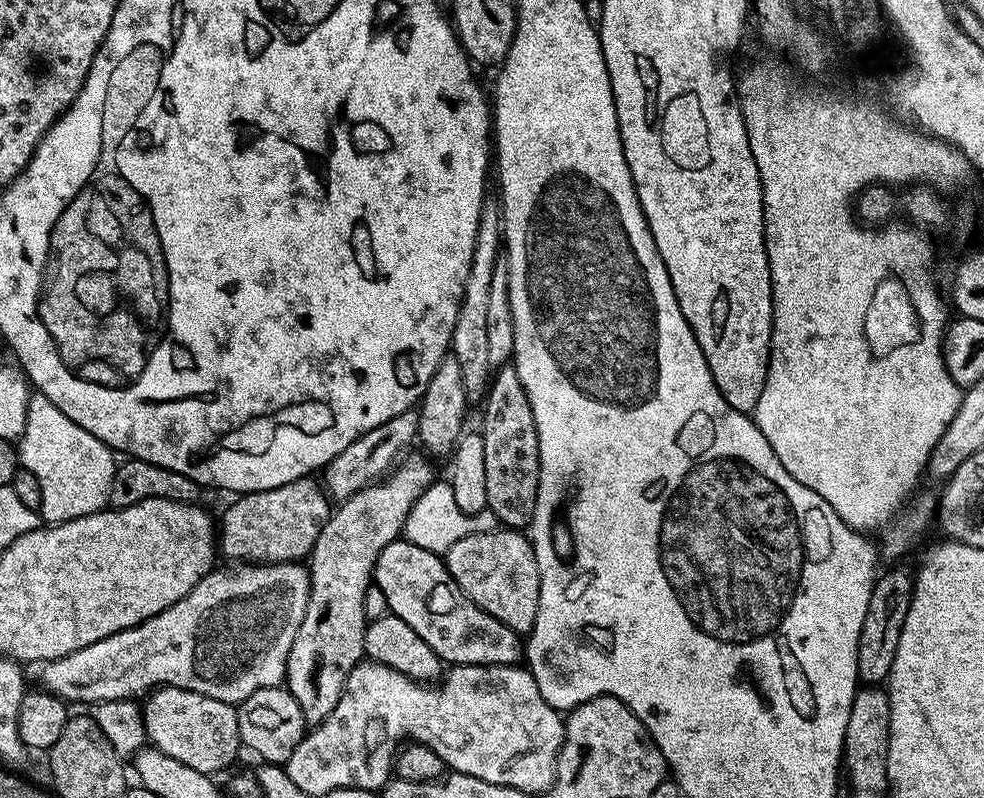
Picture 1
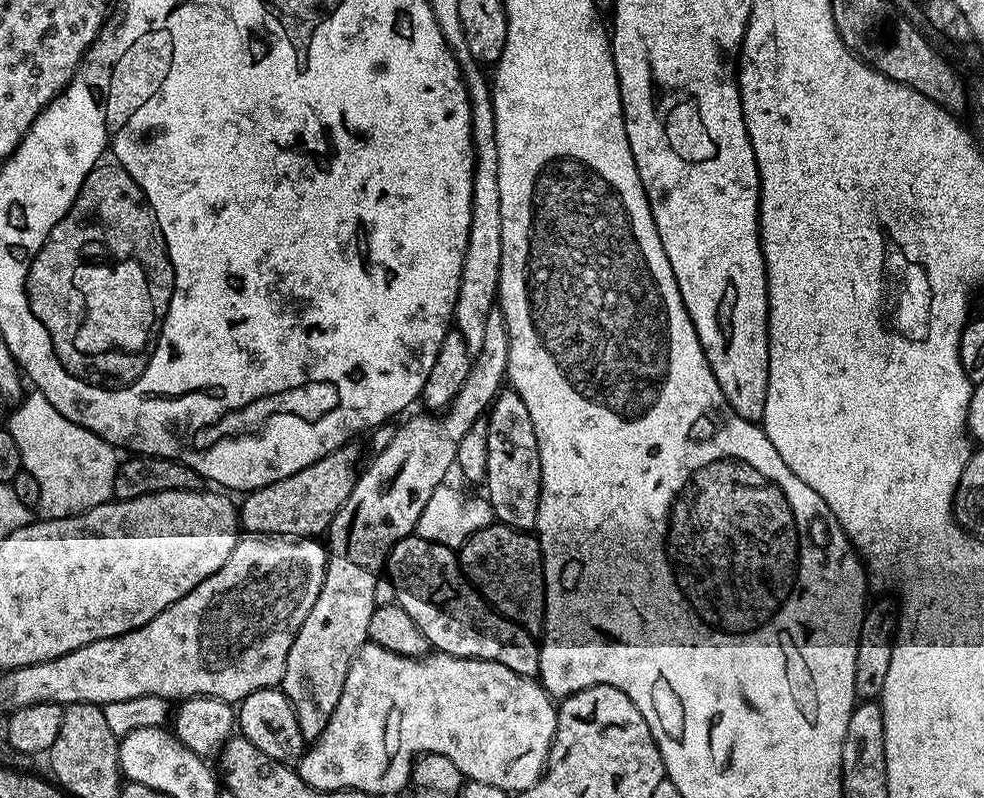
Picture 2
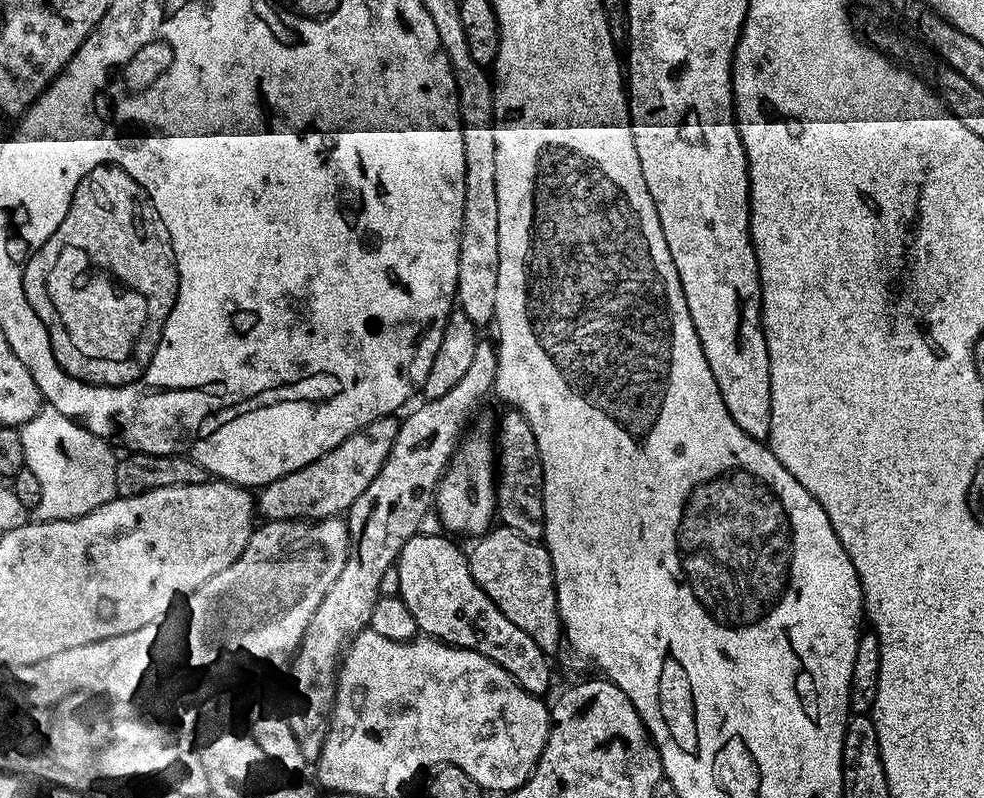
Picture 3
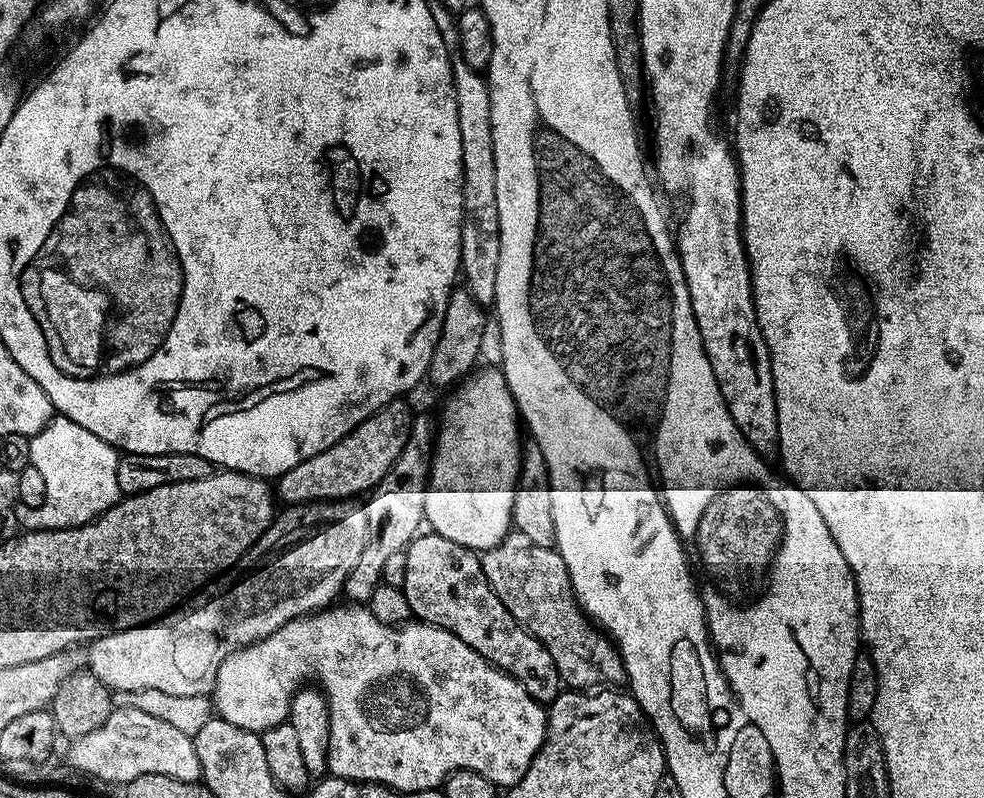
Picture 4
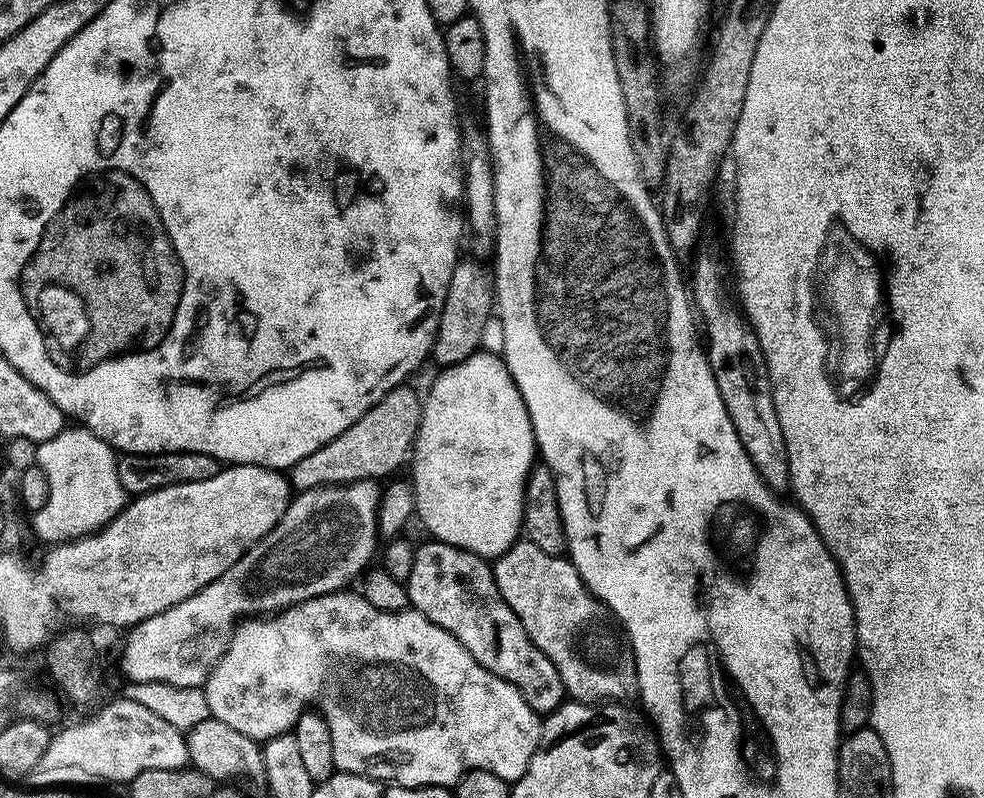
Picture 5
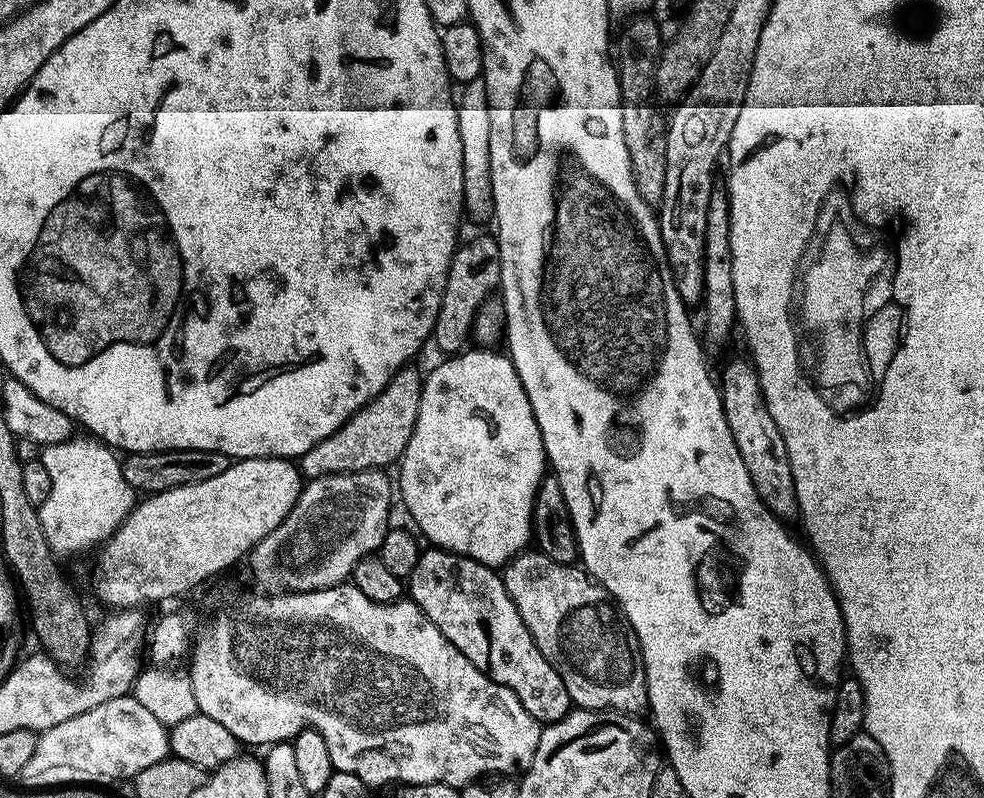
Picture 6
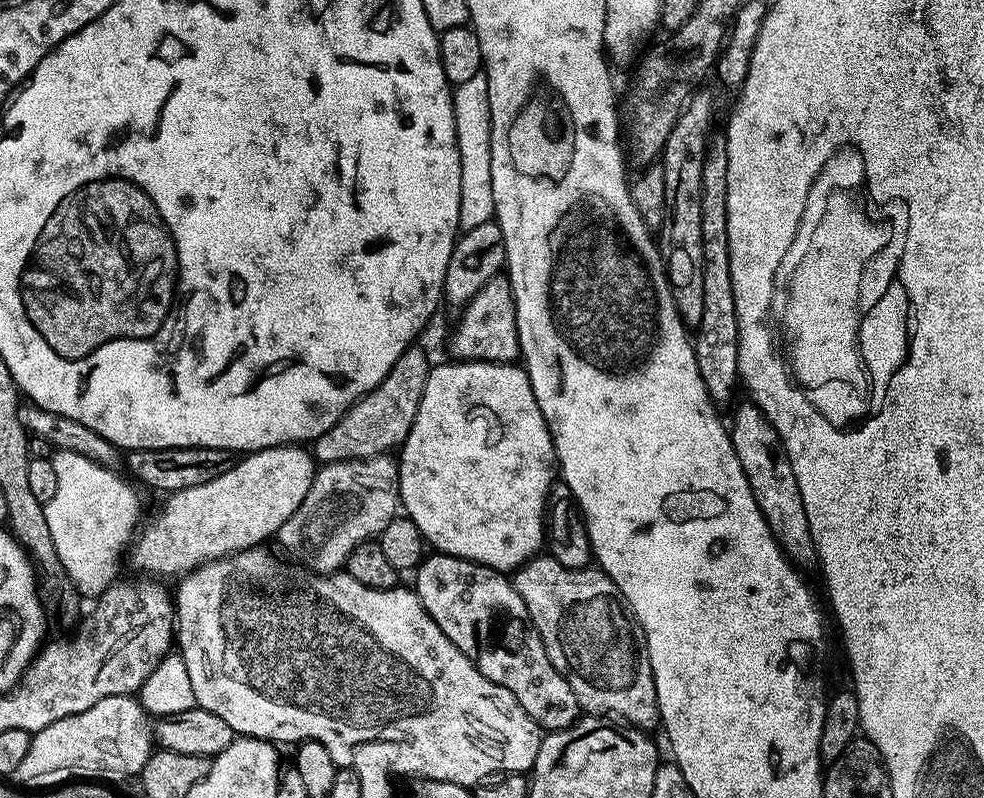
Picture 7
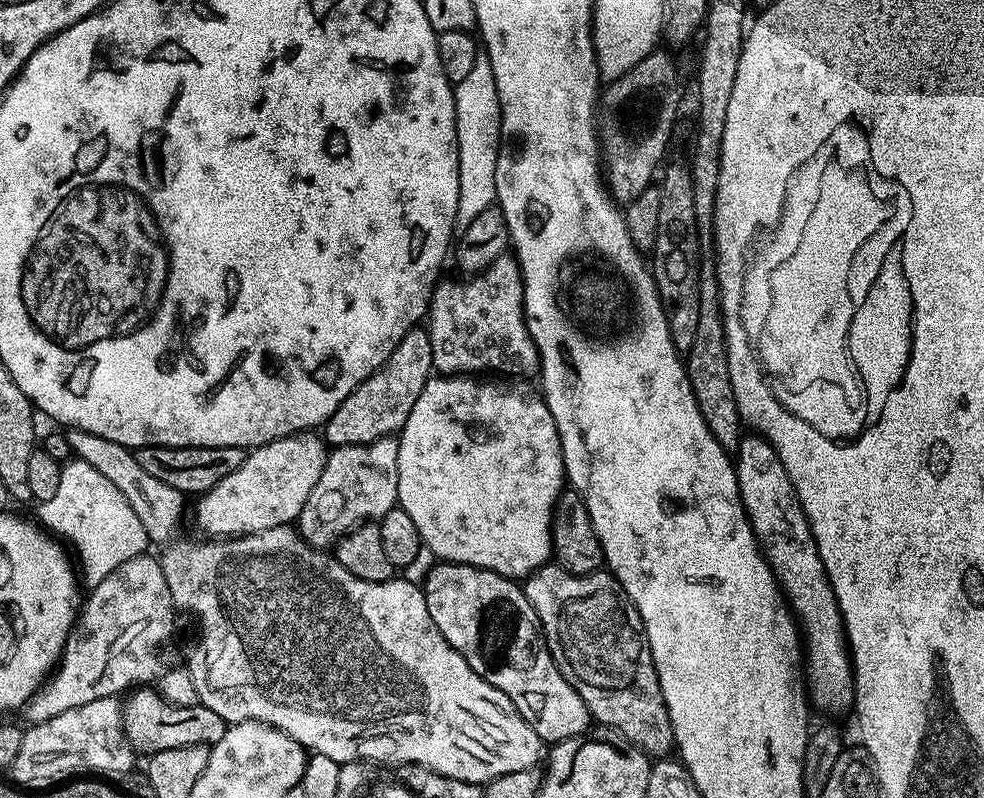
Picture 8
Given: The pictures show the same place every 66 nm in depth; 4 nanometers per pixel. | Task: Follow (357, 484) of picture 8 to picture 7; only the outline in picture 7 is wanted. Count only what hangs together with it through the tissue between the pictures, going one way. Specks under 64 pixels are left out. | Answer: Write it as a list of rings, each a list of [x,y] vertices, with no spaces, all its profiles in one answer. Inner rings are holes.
[[[391,455],[323,465],[298,508],[281,526],[278,541],[297,560],[293,560],[297,565],[316,574],[339,572],[358,545],[379,537],[388,523],[396,519],[399,494],[398,464]]]

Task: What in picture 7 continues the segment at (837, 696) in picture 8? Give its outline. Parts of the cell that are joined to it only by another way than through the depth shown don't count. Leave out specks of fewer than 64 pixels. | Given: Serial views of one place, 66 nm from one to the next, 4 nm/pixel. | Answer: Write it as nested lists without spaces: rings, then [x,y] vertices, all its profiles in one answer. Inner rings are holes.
[[[751,402],[740,404],[730,420],[730,435],[734,454],[738,454],[738,462],[742,462],[742,470],[750,482],[750,490],[788,559],[797,565],[813,563],[814,545],[808,529],[806,510],[802,506],[802,498],[798,490],[798,482],[794,478],[794,470],[790,466],[790,458],[784,449],[784,443],[774,430],[772,423],[766,419],[763,410]]]

